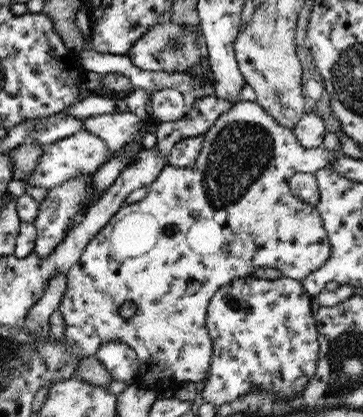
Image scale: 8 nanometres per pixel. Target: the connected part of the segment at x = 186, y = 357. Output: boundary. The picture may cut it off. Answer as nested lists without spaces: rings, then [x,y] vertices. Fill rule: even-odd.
[[[237,101],[232,104],[228,111],[224,111],[222,115],[219,115],[214,120],[214,124],[201,137],[202,147],[200,153],[198,153],[196,161],[189,168],[162,168],[150,186],[146,187],[147,192],[143,199],[132,204],[120,206],[119,211],[116,211],[108,219],[104,227],[101,227],[100,231],[97,231],[96,235],[93,235],[92,239],[88,240],[82,253],[78,256],[76,265],[72,265],[66,270],[66,288],[64,288],[64,294],[62,294],[60,302],[58,302],[58,311],[62,313],[62,319],[65,321],[62,346],[66,351],[72,349],[76,357],[83,358],[94,355],[96,349],[102,343],[108,343],[108,341],[124,343],[136,353],[137,370],[129,381],[141,389],[151,390],[156,393],[175,389],[182,382],[204,382],[204,379],[208,377],[210,357],[212,357],[212,342],[205,328],[206,308],[213,293],[219,287],[233,279],[251,277],[252,271],[256,267],[271,267],[280,271],[284,277],[300,281],[311,271],[320,267],[320,264],[323,264],[324,260],[326,260],[326,256],[330,254],[329,241],[315,206],[311,206],[292,196],[287,181],[290,179],[290,175],[294,175],[294,173],[312,174],[318,169],[330,167],[330,162],[336,156],[344,156],[343,153],[338,154],[338,152],[328,151],[322,145],[312,149],[302,147],[292,130],[278,125],[262,107],[252,101]],[[124,301],[132,301],[136,306],[136,311],[128,319],[123,319],[118,314],[118,307]]]

